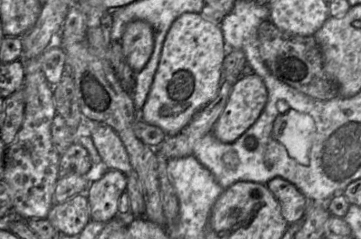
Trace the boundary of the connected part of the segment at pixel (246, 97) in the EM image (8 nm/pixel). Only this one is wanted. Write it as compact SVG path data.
M255 73L240 76L233 84L212 133L221 142L236 141L258 119L267 99L267 88L260 76Z

